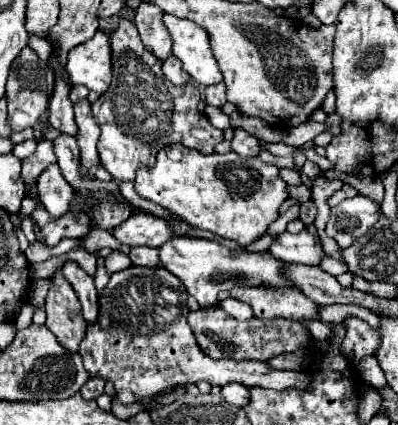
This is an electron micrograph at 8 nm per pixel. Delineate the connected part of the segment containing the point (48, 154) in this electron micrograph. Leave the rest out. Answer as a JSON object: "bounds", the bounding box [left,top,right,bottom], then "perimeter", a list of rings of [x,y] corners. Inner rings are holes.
{"bounds":[21,139,57,189],"perimeter":[[[43,139],[43,141],[37,145],[37,151],[35,151],[29,159],[23,159],[21,163],[23,163],[21,177],[23,177],[23,181],[25,181],[25,187],[27,187],[27,189],[33,189],[33,185],[37,183],[37,177],[39,177],[51,163],[57,163],[51,141]]]}

